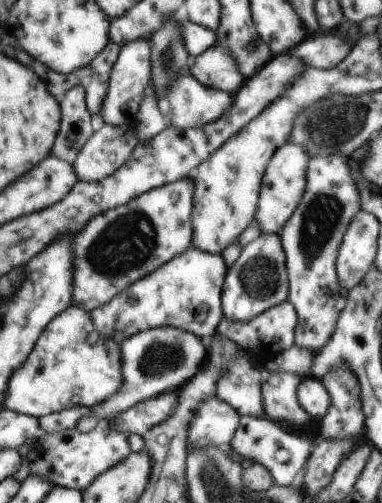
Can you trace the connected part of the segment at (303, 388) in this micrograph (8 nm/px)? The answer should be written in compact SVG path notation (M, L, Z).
M304 376L298 385L297 399L310 416L324 416L331 403L330 395L320 380Z

